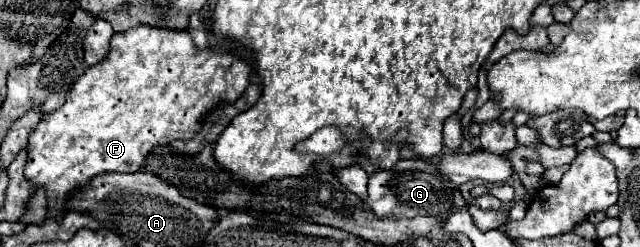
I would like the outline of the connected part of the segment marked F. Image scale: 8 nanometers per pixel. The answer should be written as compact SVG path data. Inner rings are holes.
M137 26L137 28L129 28L121 34L113 34L111 42L109 42L109 54L97 64L91 66L83 72L83 76L77 78L77 82L73 84L65 104L53 112L43 114L43 118L39 120L39 124L33 128L33 132L29 134L29 142L27 142L27 164L25 164L25 178L29 180L29 184L33 186L33 190L37 188L45 188L47 194L47 218L63 218L65 216L65 202L71 198L69 194L73 194L73 190L79 190L83 186L87 186L91 182L93 176L97 174L107 174L107 172L139 172L145 166L145 158L157 148L157 146L167 146L173 140L189 140L193 138L201 128L205 118L209 116L207 112L227 104L227 102L235 102L237 98L241 98L241 94L245 92L247 84L249 84L249 74L251 68L247 66L247 62L243 62L239 56L229 54L229 52L211 52L211 50L197 50L191 34L187 30L179 32L179 30L161 30L161 28L153 28L153 26Z

